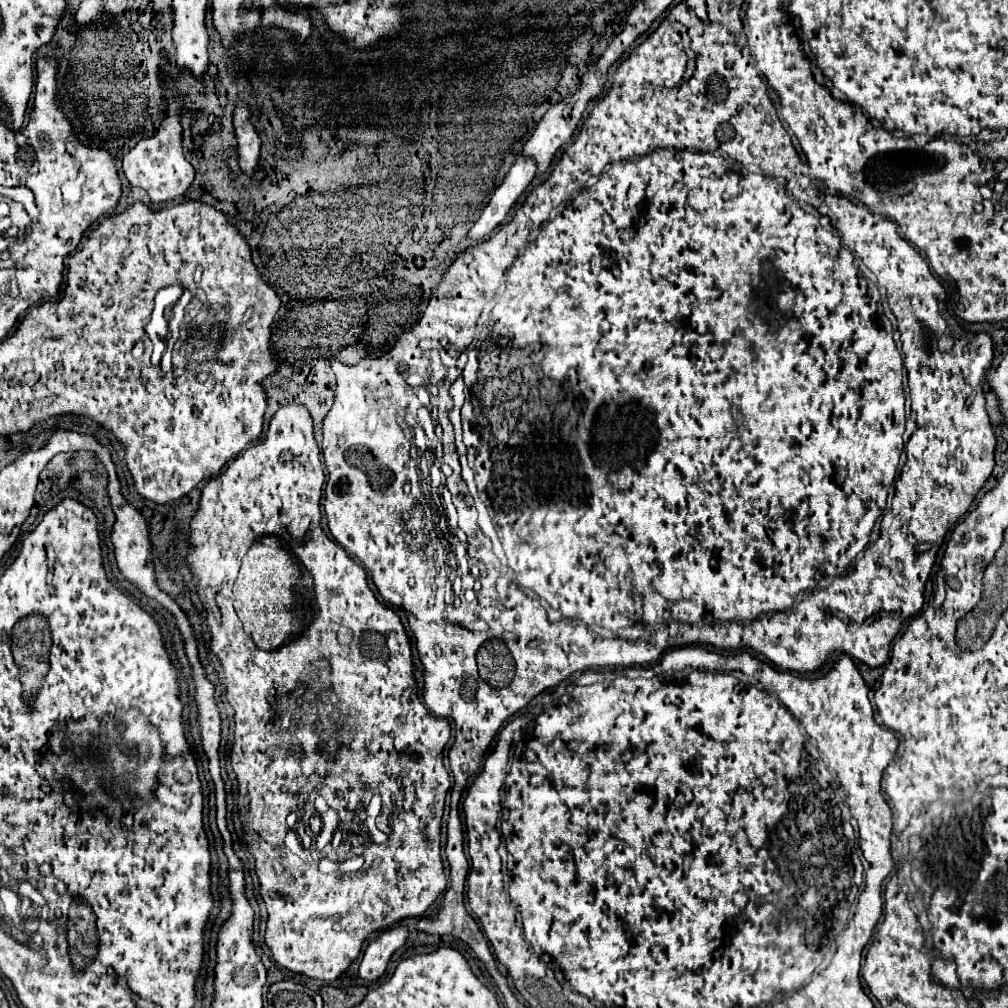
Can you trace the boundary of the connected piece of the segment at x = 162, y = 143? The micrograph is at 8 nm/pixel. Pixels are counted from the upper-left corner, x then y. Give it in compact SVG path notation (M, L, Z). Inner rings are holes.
M171 100L169 102L169 110L167 110L167 118L161 124L161 130L157 130L153 134L153 138L149 140L139 140L135 148L131 148L125 156L123 156L123 172L127 176L127 180L131 182L131 186L143 188L153 204L161 204L167 200L173 200L177 196L181 196L193 182L195 170L193 166L185 160L182 150L182 126L179 124L179 106Z

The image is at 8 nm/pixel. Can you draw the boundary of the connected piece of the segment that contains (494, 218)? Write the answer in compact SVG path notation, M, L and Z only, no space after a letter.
M523 156L517 158L517 162L511 166L509 174L501 182L501 186L493 192L489 204L481 212L481 218L471 226L467 236L471 240L485 240L493 230L507 218L511 208L517 204L521 194L527 190L535 176L535 164L533 160L525 160Z

